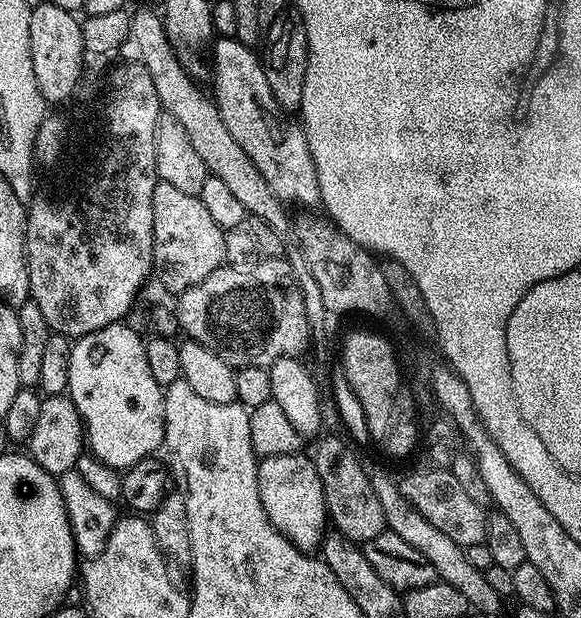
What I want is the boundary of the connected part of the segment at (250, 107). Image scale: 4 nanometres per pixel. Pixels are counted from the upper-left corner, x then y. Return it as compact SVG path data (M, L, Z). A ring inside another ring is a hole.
M221 37L213 42L214 95L212 102L228 133L244 149L264 183L283 203L314 205L321 202L316 163L308 147L305 128L297 120L286 122L287 114L273 97L265 79L265 64L253 48L233 37Z

